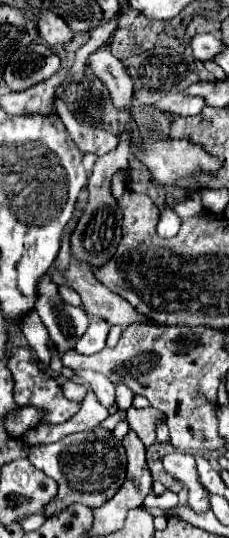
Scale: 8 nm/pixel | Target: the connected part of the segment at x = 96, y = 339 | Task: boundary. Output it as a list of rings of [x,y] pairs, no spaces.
[[[92,322],[88,326],[88,330],[84,332],[84,338],[80,338],[80,342],[76,342],[74,350],[78,354],[94,354],[98,350],[102,350],[106,344],[106,334],[110,330],[108,322]]]

